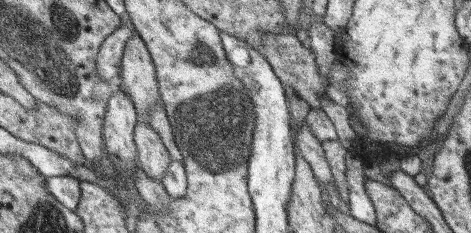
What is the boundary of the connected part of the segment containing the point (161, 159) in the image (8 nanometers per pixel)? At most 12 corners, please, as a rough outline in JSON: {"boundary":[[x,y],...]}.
{"boundary":[[138,120],[138,167],[160,182],[171,159],[158,134]]}

